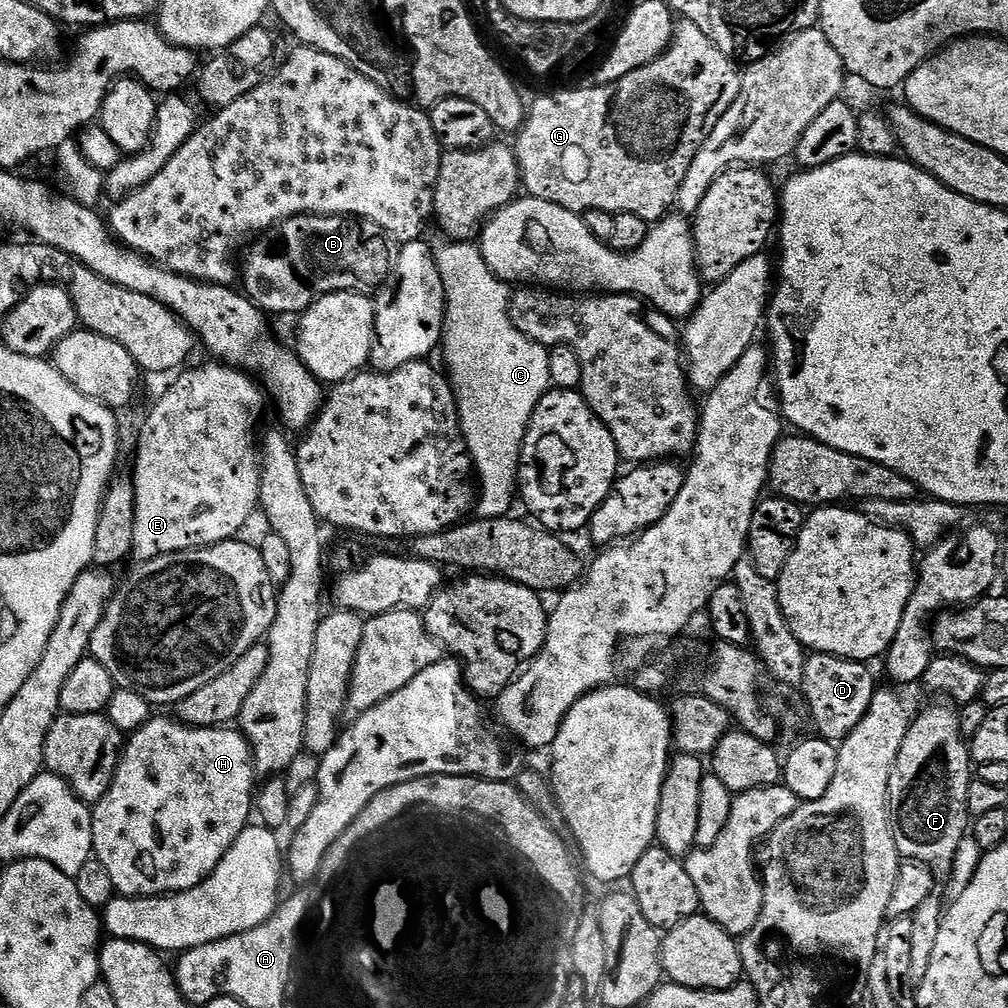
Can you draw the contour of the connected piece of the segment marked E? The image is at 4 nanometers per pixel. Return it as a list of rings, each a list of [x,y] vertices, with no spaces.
[[[211,362],[201,368],[192,368],[189,372],[181,371],[176,381],[160,396],[160,401],[148,412],[144,425],[140,428],[140,441],[136,444],[136,472],[131,473],[134,482],[136,505],[134,506],[134,544],[132,556],[137,561],[153,560],[171,552],[191,552],[193,548],[208,548],[212,544],[220,544],[241,535],[244,523],[257,511],[260,503],[260,457],[258,451],[258,432],[256,423],[264,412],[266,393],[259,383],[249,373],[236,366],[229,366],[223,362]]]

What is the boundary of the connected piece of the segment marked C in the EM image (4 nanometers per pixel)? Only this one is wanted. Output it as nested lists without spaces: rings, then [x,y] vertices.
[[[440,238],[432,244],[432,257],[436,259],[438,274],[442,278],[442,286],[446,303],[444,305],[444,339],[442,341],[442,353],[444,352],[444,364],[446,375],[451,383],[452,391],[456,394],[456,409],[460,412],[460,430],[464,434],[464,441],[468,443],[468,455],[472,457],[475,475],[478,477],[478,499],[474,504],[475,515],[482,519],[498,519],[507,517],[513,510],[512,503],[518,500],[518,477],[520,475],[520,448],[524,445],[524,436],[528,432],[528,423],[534,414],[541,398],[550,391],[552,379],[550,378],[550,358],[548,357],[548,348],[540,344],[537,340],[531,338],[522,330],[518,330],[511,321],[508,313],[508,303],[510,297],[510,288],[503,280],[499,280],[486,266],[484,256],[479,247],[472,242],[461,242]]]

